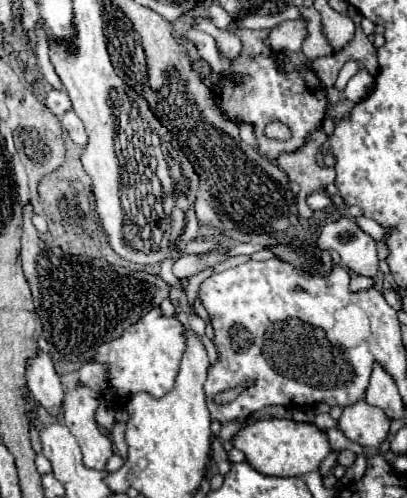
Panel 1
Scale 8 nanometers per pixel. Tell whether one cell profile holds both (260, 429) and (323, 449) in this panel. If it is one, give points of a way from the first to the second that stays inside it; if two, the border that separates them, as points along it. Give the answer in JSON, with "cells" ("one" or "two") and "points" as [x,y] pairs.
{"cells":"one","points":[[290,433],[296,448]]}

